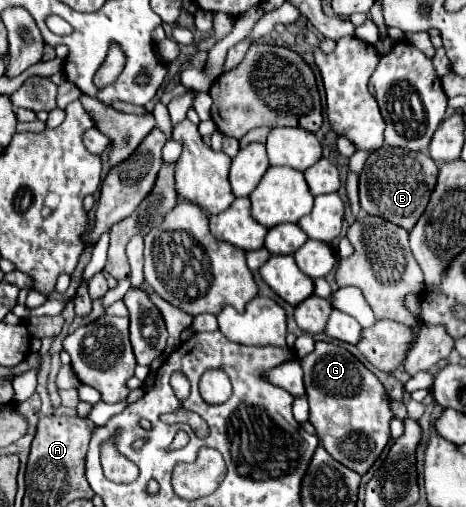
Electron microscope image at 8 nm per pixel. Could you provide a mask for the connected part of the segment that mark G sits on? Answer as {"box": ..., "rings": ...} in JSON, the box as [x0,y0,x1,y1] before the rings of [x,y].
{"box":[300,342,394,476],"rings":[[[316,342],[314,352],[304,356],[300,364],[304,368],[304,386],[310,402],[310,422],[316,428],[322,446],[334,460],[362,476],[376,462],[376,458],[382,454],[384,446],[390,440],[390,420],[394,418],[394,414],[388,406],[384,386],[352,352],[332,342]]]}

